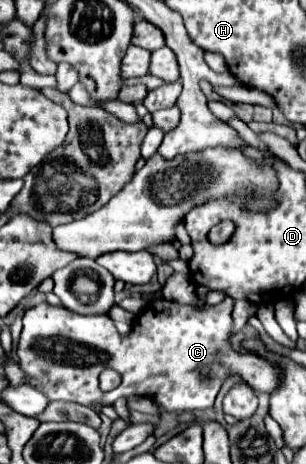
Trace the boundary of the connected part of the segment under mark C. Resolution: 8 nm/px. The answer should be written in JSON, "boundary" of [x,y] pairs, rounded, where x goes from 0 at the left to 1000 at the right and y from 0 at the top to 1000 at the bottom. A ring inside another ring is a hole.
{"boundary":[[[755,640],[729,644],[729,649],[722,649],[716,657],[703,657],[703,662],[670,657],[670,666],[631,666],[631,662],[618,662],[618,657],[585,657],[585,653],[572,653],[572,649],[507,644],[507,649],[493,649],[493,657],[464,670],[454,683],[441,688],[441,696],[435,696],[435,718],[415,722],[415,726],[395,726],[369,692],[350,679],[294,679],[294,683],[284,679],[252,679],[252,675],[232,675],[232,670],[219,670],[219,666],[173,662],[173,657],[160,657],[160,653],[134,653],[134,657],[95,666],[95,670],[82,670],[82,679],[75,679],[75,713],[69,713],[69,731],[62,731],[62,748],[56,748],[56,765],[62,765],[62,778],[69,778],[62,787],[69,787],[69,795],[88,804],[95,830],[134,838],[167,864],[180,864],[180,860],[245,864],[245,869],[258,869],[258,873],[291,873],[291,869],[304,869],[304,864],[343,864],[350,873],[369,873],[369,869],[376,869],[382,860],[395,860],[395,856],[454,851],[454,856],[487,856],[487,860],[500,860],[500,864],[526,877],[526,894],[533,894],[533,890],[592,890],[592,886],[644,886],[644,881],[683,881],[683,877],[696,877],[703,856],[709,856],[709,847],[716,847],[729,821],[742,821],[742,817],[761,813],[761,808],[788,813],[807,830],[820,830],[820,834],[827,834],[833,843],[846,843],[846,847],[892,847],[892,843],[912,834],[912,825],[918,825],[918,800],[912,800],[892,782],[879,782],[879,778],[866,778],[866,774],[853,774],[853,769],[794,765],[794,761],[775,761],[775,756],[755,748],[755,739],[748,739],[748,722],[755,722],[755,709],[761,709],[761,683],[755,683],[755,675],[761,675],[761,644],[755,644]],[[350,791],[376,795],[376,800],[402,813],[402,825],[395,825],[376,843],[363,843],[363,847],[337,847],[337,843],[324,838],[324,808],[330,808],[330,800],[350,795]]]}

